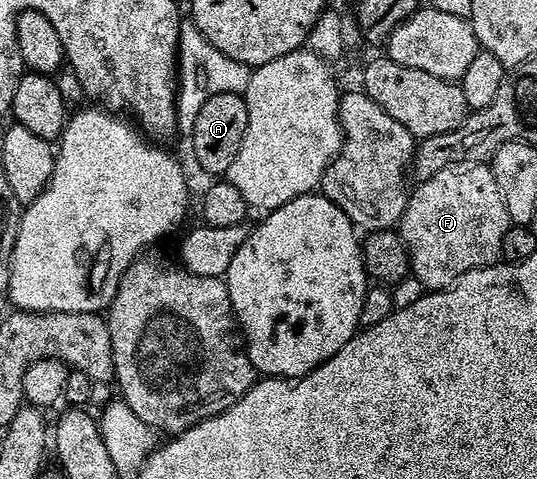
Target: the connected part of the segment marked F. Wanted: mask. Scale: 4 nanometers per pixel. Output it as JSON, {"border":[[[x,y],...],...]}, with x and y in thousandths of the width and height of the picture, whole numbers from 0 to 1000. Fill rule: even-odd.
{"border":[[[911,340],[832,347],[777,390],[756,411],[745,491],[764,532],[769,582],[778,582],[788,603],[834,601],[864,570],[935,543],[931,505],[953,470]]]}

